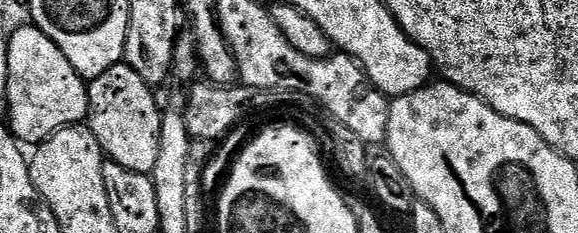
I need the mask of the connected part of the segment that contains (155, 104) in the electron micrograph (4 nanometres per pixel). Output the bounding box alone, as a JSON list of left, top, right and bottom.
[86,64,163,175]

